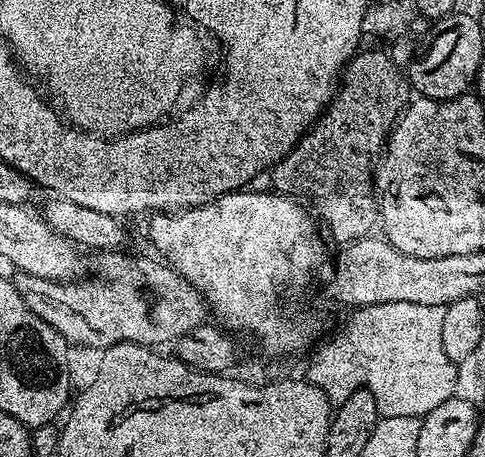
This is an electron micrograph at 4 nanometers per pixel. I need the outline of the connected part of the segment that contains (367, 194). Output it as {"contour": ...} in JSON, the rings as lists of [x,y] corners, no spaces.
{"contour":[[[383,49],[363,50],[353,54],[345,66],[338,89],[324,113],[302,135],[296,147],[270,170],[271,189],[289,198],[303,199],[314,211],[323,229],[325,231],[328,229],[332,233],[333,240],[340,242],[339,244],[354,242],[357,238],[367,238],[377,225],[378,211],[374,189],[376,163],[380,161],[384,143],[388,141],[388,135],[391,134],[396,119],[404,113],[404,108],[410,101],[410,83],[405,71],[396,66]]]}

